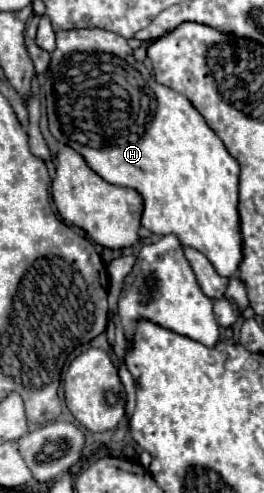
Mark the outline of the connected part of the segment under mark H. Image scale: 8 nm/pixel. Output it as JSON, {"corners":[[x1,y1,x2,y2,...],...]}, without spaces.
{"corners":[[97,27,57,31,57,47,51,53,43,91,51,135,81,153,87,165,105,181,139,191,145,203,141,217,145,229,155,235,175,233,183,245,201,251,219,275,233,277,237,273,241,261,237,213,239,163,185,95,151,77,149,69,133,57,133,49,125,37]]}

